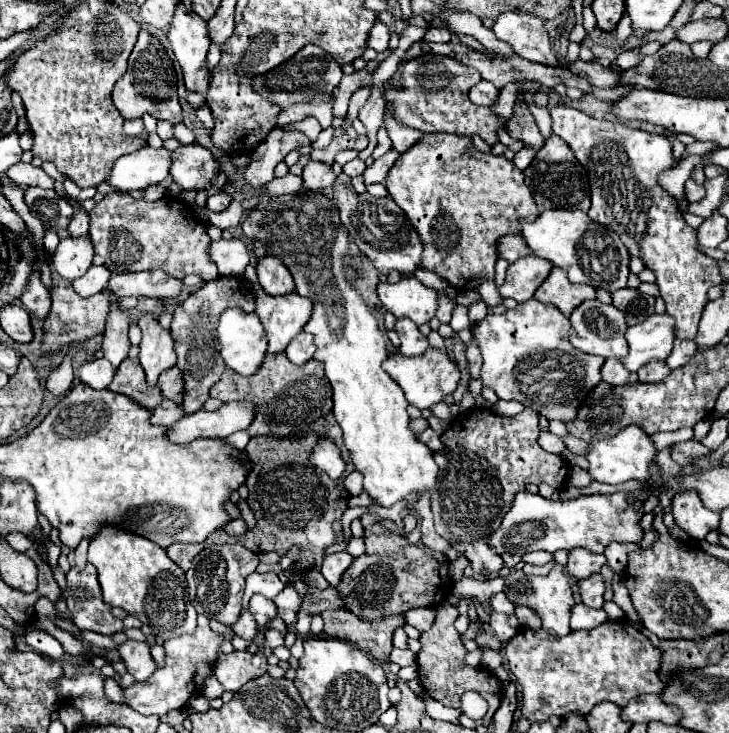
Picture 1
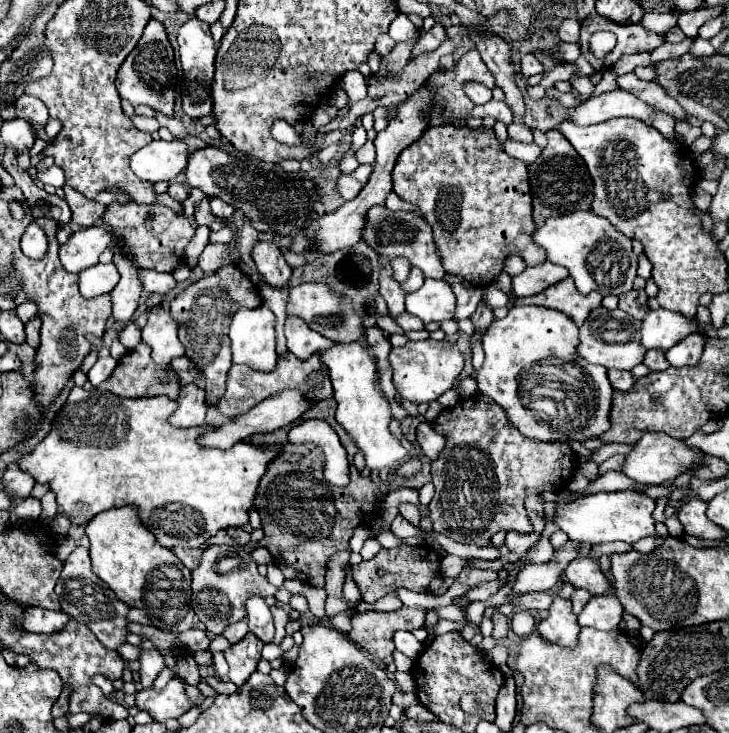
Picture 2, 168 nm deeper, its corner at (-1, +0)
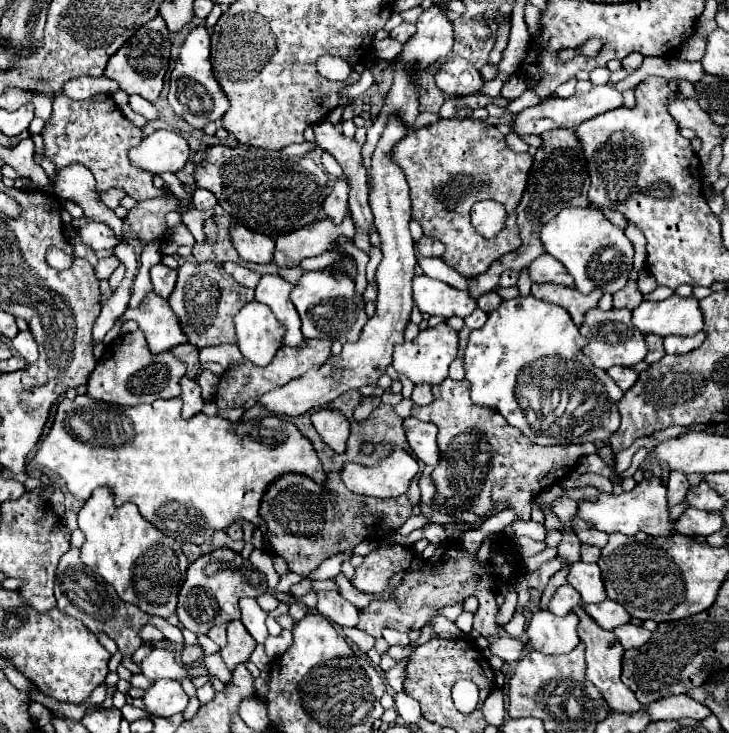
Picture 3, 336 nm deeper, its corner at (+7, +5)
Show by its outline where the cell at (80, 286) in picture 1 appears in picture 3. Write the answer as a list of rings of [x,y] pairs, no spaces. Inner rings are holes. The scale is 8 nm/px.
[[[111,255],[107,259],[99,259],[97,265],[93,267],[93,273],[95,273],[97,281],[107,281],[111,277],[111,273],[117,269],[117,265],[119,265],[119,259],[115,255]]]

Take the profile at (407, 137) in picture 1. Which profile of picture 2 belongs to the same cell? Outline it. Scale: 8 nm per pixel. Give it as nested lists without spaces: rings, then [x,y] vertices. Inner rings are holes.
[[[399,14],[399,16],[391,22],[389,36],[391,36],[395,42],[411,40],[411,38],[415,38],[415,34],[417,34],[417,28],[411,24],[411,20],[409,20],[405,14]]]

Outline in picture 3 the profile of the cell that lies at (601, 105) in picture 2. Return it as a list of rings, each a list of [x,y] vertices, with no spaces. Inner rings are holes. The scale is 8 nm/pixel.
[[[593,85],[591,91],[587,93],[575,93],[573,97],[569,99],[561,99],[561,97],[547,97],[543,99],[539,105],[535,107],[527,107],[523,109],[517,119],[513,121],[513,131],[523,135],[523,133],[535,133],[535,135],[541,135],[543,131],[549,131],[549,129],[559,129],[559,127],[575,127],[587,119],[593,119],[605,111],[611,111],[611,109],[617,109],[617,107],[623,107],[623,95],[613,87],[613,85]]]

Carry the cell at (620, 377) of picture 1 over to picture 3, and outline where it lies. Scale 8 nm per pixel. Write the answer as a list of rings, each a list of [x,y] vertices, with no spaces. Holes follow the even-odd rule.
[[[611,367],[607,373],[619,385],[621,391],[627,391],[637,381],[637,373],[629,367]]]

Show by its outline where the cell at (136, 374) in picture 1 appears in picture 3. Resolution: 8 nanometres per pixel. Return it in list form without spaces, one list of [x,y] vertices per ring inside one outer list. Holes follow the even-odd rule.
[[[137,329],[127,335],[119,335],[111,345],[105,347],[105,353],[97,361],[97,367],[89,375],[87,393],[93,399],[119,403],[119,405],[141,405],[155,399],[171,399],[181,393],[179,379],[185,375],[181,361],[175,361],[173,353],[153,355],[147,349],[145,335]]]

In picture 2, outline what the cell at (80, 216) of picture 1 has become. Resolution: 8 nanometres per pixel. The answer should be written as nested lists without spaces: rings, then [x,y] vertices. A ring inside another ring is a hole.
[[[63,186],[65,190],[65,200],[73,212],[73,222],[87,228],[87,226],[95,226],[97,220],[101,220],[103,216],[103,210],[107,208],[105,204],[99,204],[95,200],[89,200],[85,198],[83,194],[79,194],[77,190],[73,190],[71,186]]]

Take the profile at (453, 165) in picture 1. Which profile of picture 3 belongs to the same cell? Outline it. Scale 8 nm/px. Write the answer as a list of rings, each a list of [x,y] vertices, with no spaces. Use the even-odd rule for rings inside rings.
[[[439,119],[433,125],[425,125],[425,127],[419,127],[415,131],[409,131],[407,137],[397,143],[391,159],[401,167],[401,171],[407,177],[407,183],[411,187],[413,217],[421,221],[425,235],[435,237],[445,245],[445,253],[441,255],[441,259],[449,267],[459,271],[463,277],[473,279],[473,277],[485,273],[489,269],[489,265],[493,261],[497,261],[501,255],[517,251],[521,247],[515,209],[517,209],[521,195],[525,191],[525,183],[527,183],[527,175],[529,175],[533,159],[529,153],[519,155],[519,153],[511,151],[505,145],[505,137],[497,127],[493,127],[485,121],[477,121],[477,119]],[[483,199],[493,199],[493,201],[501,203],[507,211],[505,229],[493,239],[481,237],[471,227],[469,209],[475,201],[483,201]]]

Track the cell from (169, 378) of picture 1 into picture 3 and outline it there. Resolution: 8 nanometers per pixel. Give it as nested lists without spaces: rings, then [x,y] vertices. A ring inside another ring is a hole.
[[[183,343],[183,345],[173,347],[171,353],[173,353],[179,361],[183,361],[183,363],[187,365],[187,377],[195,379],[195,377],[197,377],[197,371],[199,371],[199,351],[197,351],[193,345]]]

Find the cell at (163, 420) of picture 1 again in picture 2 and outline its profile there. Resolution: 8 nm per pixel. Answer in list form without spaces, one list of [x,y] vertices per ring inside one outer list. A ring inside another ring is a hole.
[[[183,386],[177,402],[179,402],[179,408],[169,418],[173,426],[191,428],[191,426],[205,424],[205,412],[207,412],[205,390],[201,390],[199,386]]]

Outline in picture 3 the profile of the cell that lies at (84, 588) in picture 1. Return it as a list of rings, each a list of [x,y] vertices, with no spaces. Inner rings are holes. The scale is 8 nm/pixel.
[[[71,547],[59,561],[59,567],[55,573],[55,597],[57,597],[57,607],[63,613],[83,621],[83,625],[91,633],[95,635],[105,633],[107,637],[111,637],[117,643],[121,655],[131,657],[141,647],[143,641],[139,639],[137,633],[145,625],[147,613],[139,611],[135,605],[127,605],[125,601],[121,601],[115,589],[111,589],[111,585],[105,585],[103,577],[87,569],[87,565],[83,565],[83,561],[79,559],[77,547]]]

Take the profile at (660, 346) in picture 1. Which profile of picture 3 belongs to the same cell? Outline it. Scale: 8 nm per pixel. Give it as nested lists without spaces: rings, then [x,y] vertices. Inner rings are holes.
[[[671,295],[663,301],[643,301],[633,309],[633,323],[645,335],[695,335],[703,329],[703,313],[695,297]]]

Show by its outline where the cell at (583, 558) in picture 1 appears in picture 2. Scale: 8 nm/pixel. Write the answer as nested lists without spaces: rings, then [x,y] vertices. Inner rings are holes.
[[[577,558],[577,560],[573,560],[567,566],[565,576],[569,578],[569,582],[575,588],[585,588],[593,596],[607,596],[607,594],[613,592],[609,580],[605,578],[605,574],[599,568],[599,562],[593,560],[593,558]]]

